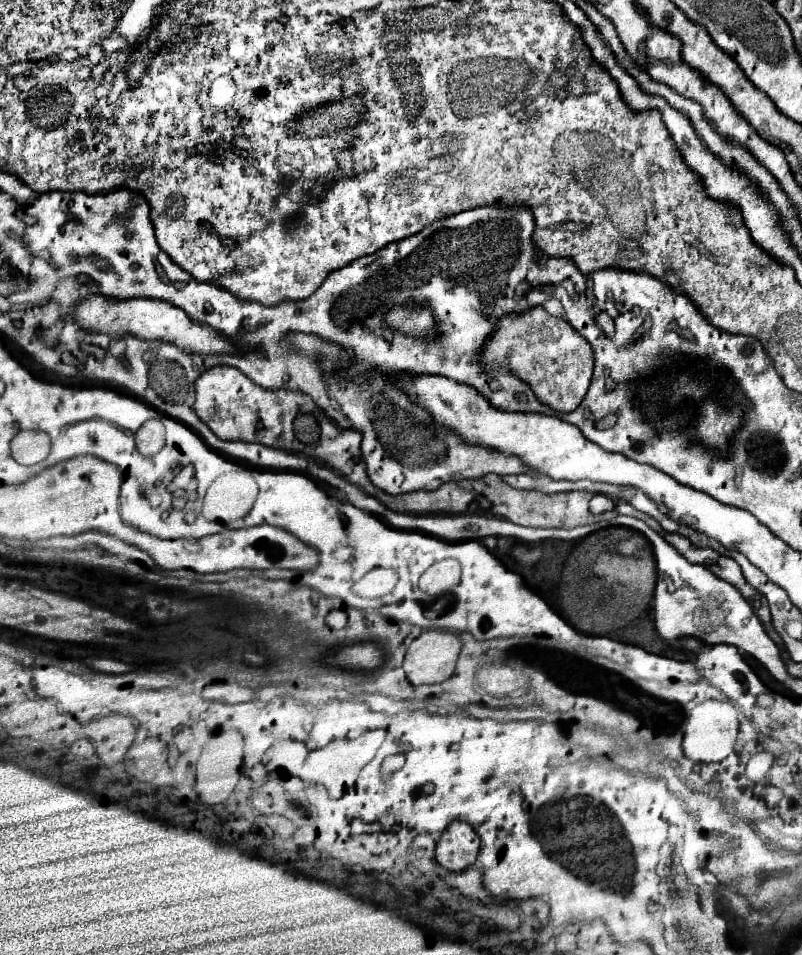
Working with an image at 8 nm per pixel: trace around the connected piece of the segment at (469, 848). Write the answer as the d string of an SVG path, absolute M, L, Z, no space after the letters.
M452 822L436 846L436 860L450 872L460 872L476 862L480 838L468 822Z

